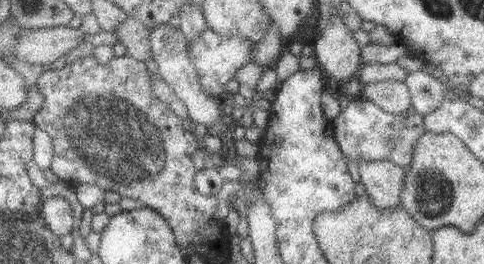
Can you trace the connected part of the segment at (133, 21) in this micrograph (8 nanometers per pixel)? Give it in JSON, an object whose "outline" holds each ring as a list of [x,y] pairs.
{"outline":[[[130,17],[115,31],[127,47],[127,54],[146,62],[154,59],[152,30],[136,17]]]}

